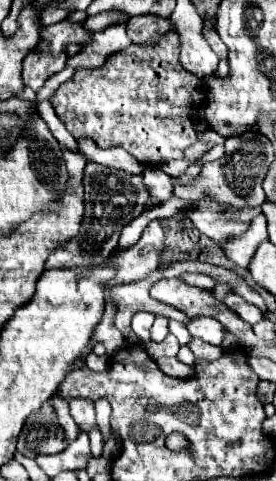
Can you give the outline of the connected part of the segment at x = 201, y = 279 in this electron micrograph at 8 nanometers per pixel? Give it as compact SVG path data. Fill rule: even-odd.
M183 274L183 276L181 276L181 280L189 282L191 286L197 286L197 288L207 288L207 290L213 290L213 288L215 288L215 284L217 284L213 278L205 276L205 274Z

